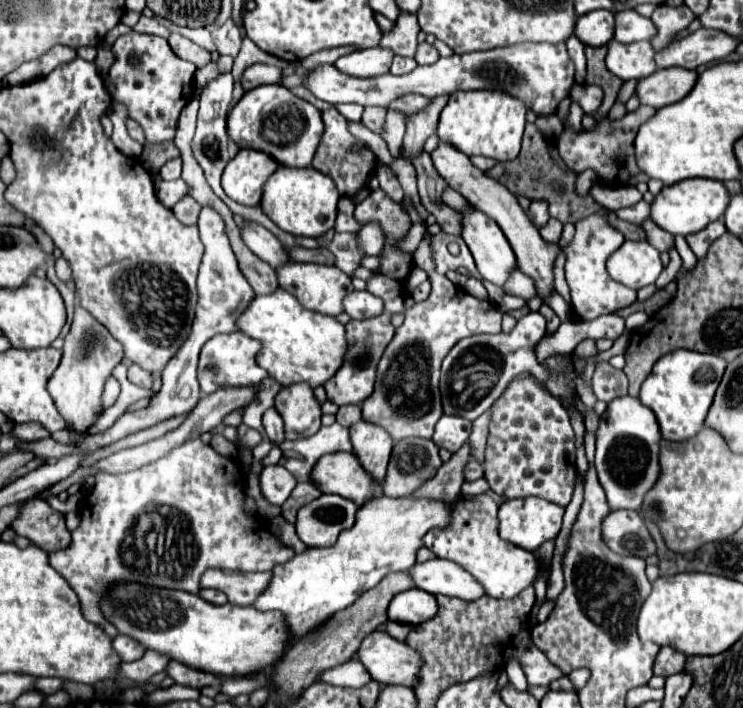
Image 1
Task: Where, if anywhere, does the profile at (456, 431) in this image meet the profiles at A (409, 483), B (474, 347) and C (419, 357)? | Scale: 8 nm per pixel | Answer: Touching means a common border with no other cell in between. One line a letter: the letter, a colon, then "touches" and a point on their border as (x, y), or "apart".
A: touches (435, 443)
B: touches (458, 415)
C: touches (434, 426)

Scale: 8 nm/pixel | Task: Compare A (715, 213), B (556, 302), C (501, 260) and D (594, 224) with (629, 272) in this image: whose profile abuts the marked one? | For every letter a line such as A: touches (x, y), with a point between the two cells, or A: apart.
A: apart
B: apart
C: apart
D: touches (610, 274)

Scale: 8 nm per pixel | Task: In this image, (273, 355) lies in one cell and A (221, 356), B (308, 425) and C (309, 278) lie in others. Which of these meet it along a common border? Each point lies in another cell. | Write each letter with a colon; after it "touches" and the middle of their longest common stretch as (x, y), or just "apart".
A: touches (257, 351)
B: touches (298, 382)
C: touches (303, 305)

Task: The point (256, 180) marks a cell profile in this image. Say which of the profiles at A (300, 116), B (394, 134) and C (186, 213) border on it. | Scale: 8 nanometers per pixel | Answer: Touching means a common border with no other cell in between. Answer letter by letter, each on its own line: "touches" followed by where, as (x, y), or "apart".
A: touches (264, 153)
B: apart
C: apart

